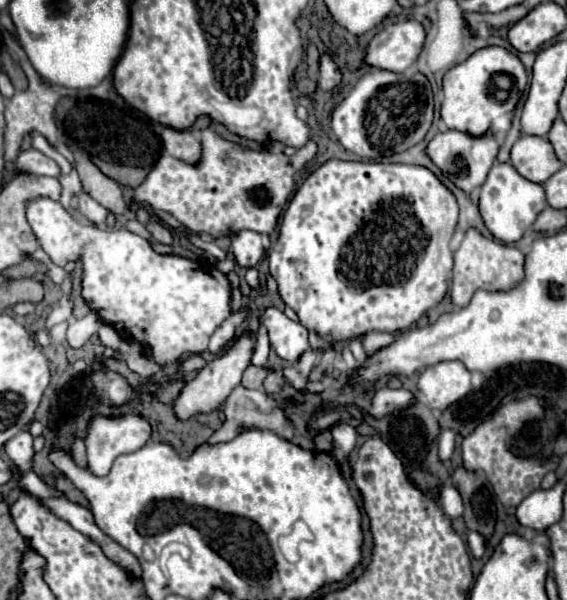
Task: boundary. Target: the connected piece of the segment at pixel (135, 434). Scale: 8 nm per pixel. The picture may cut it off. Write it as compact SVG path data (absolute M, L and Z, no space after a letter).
M91 415L91 423L87 423L85 447L87 447L87 467L93 475L105 477L113 465L113 461L123 453L133 453L151 441L151 423L143 415L121 415L121 417L105 417Z

